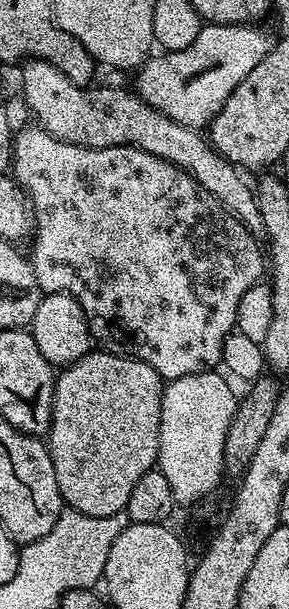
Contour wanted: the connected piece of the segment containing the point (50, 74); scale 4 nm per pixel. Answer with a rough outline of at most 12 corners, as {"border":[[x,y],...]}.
{"border":[[39,58],[22,98],[53,138],[140,148],[191,174],[255,236],[255,187],[193,126]]}

